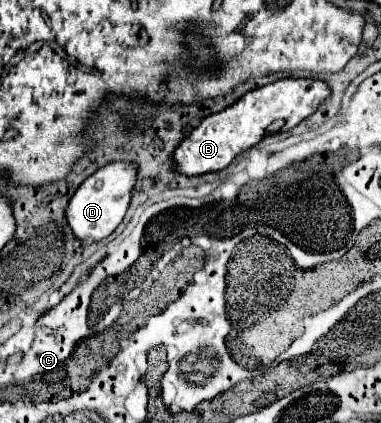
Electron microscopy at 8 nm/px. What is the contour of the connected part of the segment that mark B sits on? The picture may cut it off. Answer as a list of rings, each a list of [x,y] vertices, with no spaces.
[[[287,77],[265,87],[257,87],[245,93],[237,103],[233,103],[225,111],[205,117],[201,125],[193,129],[193,133],[189,133],[175,151],[175,169],[183,175],[203,175],[209,171],[221,171],[235,159],[235,155],[259,143],[267,135],[267,127],[273,121],[285,119],[285,129],[289,131],[297,123],[313,115],[319,109],[319,105],[329,97],[329,93],[331,89],[325,81],[311,77]]]

